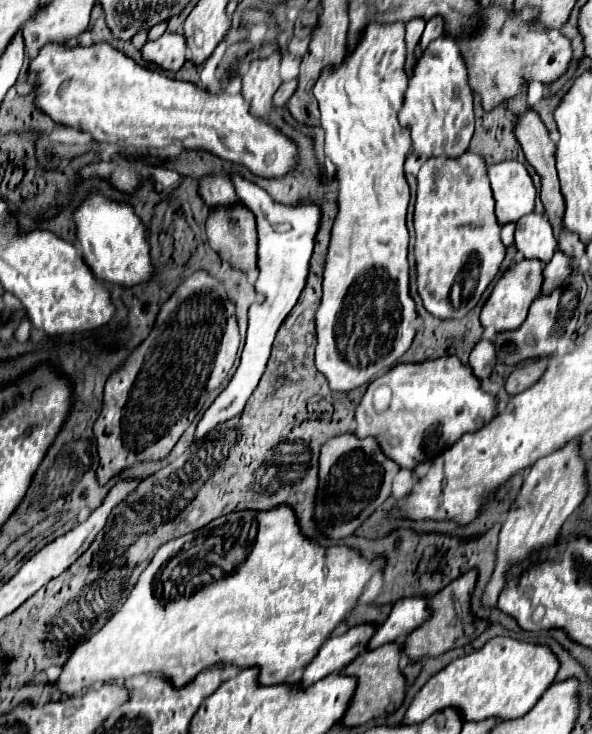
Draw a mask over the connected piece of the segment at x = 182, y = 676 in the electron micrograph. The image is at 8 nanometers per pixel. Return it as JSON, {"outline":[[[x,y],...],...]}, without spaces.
{"outline":[[[285,503],[267,511],[241,509],[217,517],[209,525],[177,537],[157,551],[125,605],[111,615],[101,631],[73,651],[55,683],[61,693],[71,695],[97,681],[105,683],[109,679],[129,679],[139,673],[161,671],[179,687],[215,663],[259,665],[259,683],[265,685],[297,681],[333,629],[357,607],[369,579],[375,573],[383,573],[385,567],[385,557],[367,559],[361,551],[347,545],[325,547],[317,539],[309,539],[303,535],[293,507]]]}

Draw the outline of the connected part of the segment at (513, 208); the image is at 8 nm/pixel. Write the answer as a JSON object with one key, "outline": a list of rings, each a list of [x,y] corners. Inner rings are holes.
{"outline":[[[501,161],[489,167],[495,213],[501,225],[517,221],[535,207],[535,185],[525,165],[519,161]]]}

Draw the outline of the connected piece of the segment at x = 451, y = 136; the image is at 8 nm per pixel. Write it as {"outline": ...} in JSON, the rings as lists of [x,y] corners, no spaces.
{"outline":[[[449,33],[433,39],[415,59],[399,121],[401,125],[409,125],[417,157],[455,157],[469,147],[475,127],[473,91],[467,83],[467,65],[459,51],[459,43]]]}

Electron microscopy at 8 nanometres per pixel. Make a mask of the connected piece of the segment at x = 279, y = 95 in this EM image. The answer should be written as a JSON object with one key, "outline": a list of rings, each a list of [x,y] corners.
{"outline":[[[297,79],[285,81],[285,83],[277,89],[277,93],[273,95],[273,105],[275,105],[275,107],[283,107],[283,105],[289,101],[289,97],[293,95],[295,89],[297,89]]]}

